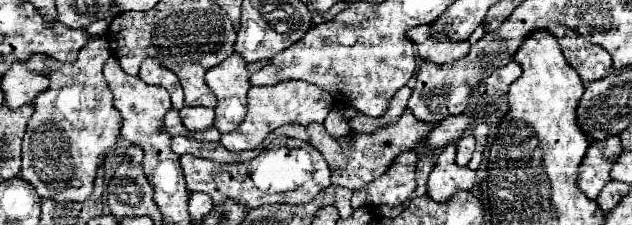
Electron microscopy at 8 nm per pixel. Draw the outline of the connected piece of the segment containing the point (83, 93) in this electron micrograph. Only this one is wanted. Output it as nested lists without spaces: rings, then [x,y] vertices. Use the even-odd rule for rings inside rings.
[[[97,37],[79,51],[75,63],[59,63],[47,55],[33,55],[27,67],[35,73],[49,77],[49,89],[41,93],[33,103],[33,117],[27,121],[27,131],[23,137],[23,165],[21,179],[29,181],[43,199],[53,201],[85,201],[93,191],[97,165],[105,159],[107,151],[119,139],[119,111],[113,107],[111,89],[103,77],[103,65],[111,57],[111,49],[103,37]]]

